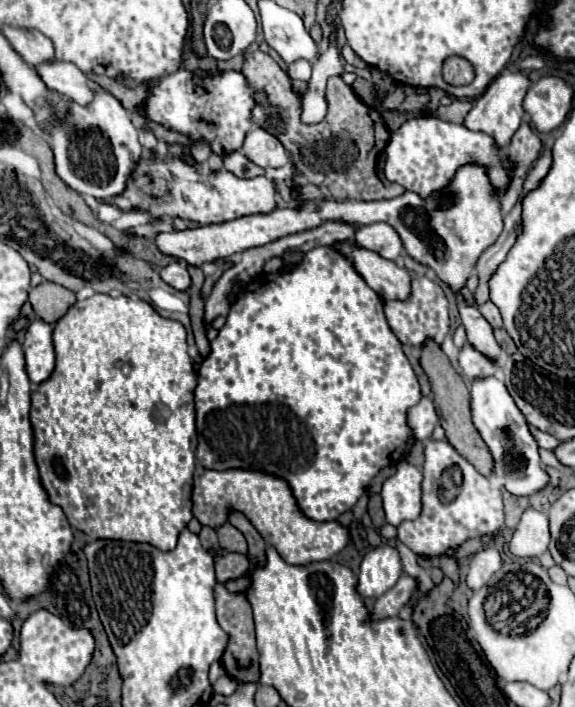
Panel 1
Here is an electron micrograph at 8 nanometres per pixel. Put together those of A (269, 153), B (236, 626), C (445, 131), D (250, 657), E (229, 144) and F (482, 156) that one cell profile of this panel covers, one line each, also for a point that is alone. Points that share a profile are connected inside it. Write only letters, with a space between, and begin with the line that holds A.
A
B D
C F
E

